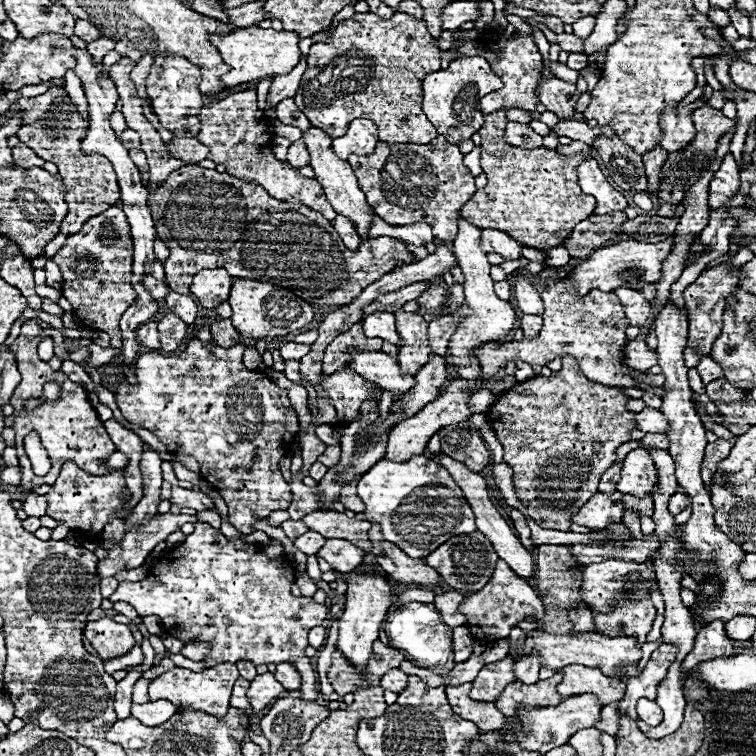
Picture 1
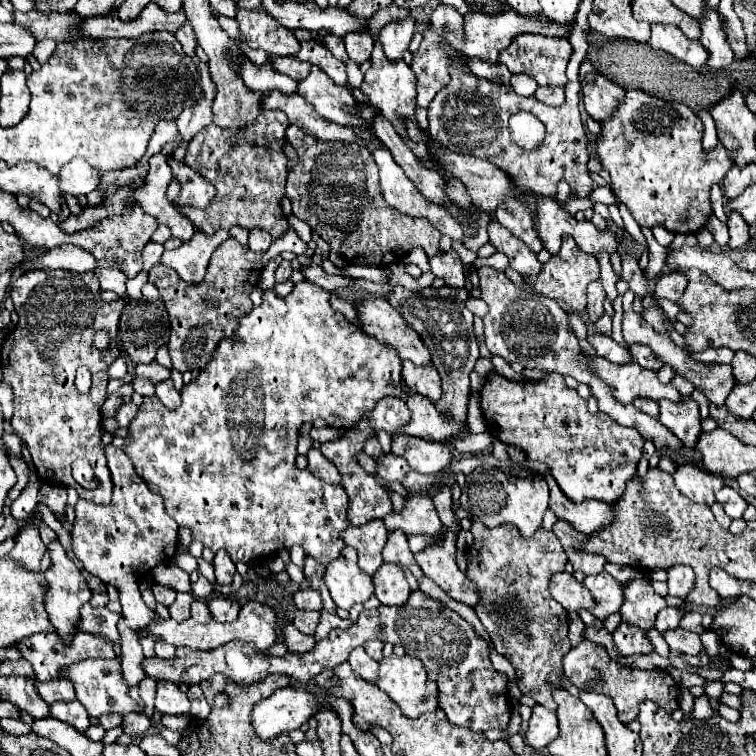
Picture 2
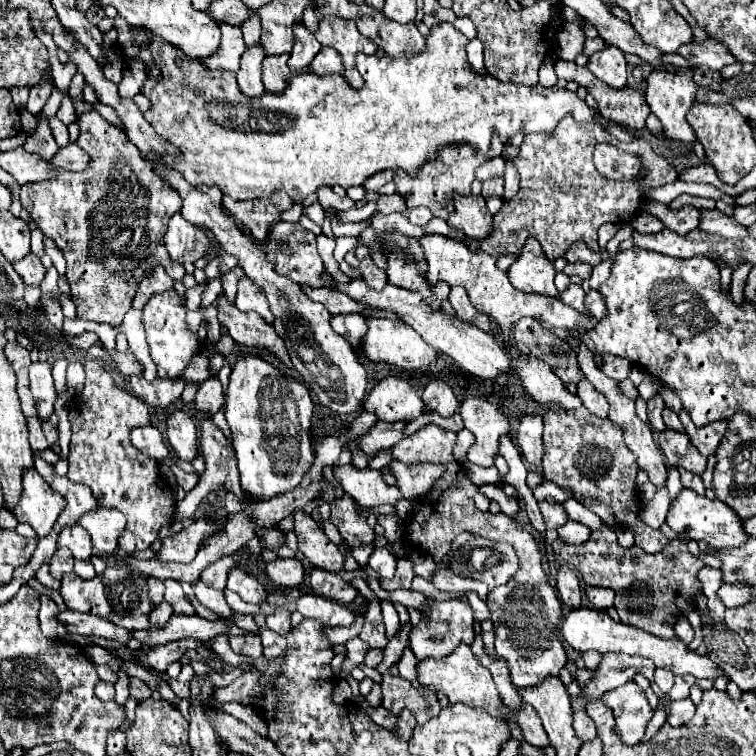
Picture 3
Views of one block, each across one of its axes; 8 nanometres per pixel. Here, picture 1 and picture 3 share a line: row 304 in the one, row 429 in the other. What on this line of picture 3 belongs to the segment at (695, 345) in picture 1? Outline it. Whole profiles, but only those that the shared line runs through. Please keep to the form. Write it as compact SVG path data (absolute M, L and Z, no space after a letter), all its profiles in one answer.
M680 410L678 416L680 416L680 420L682 420L684 428L686 428L686 434L690 436L690 442L696 446L696 450L704 458L712 456L716 452L722 436L724 436L724 432L726 432L726 422L716 422L718 426L698 428L698 426L694 426L694 422L690 420L690 414L686 414L686 410Z

